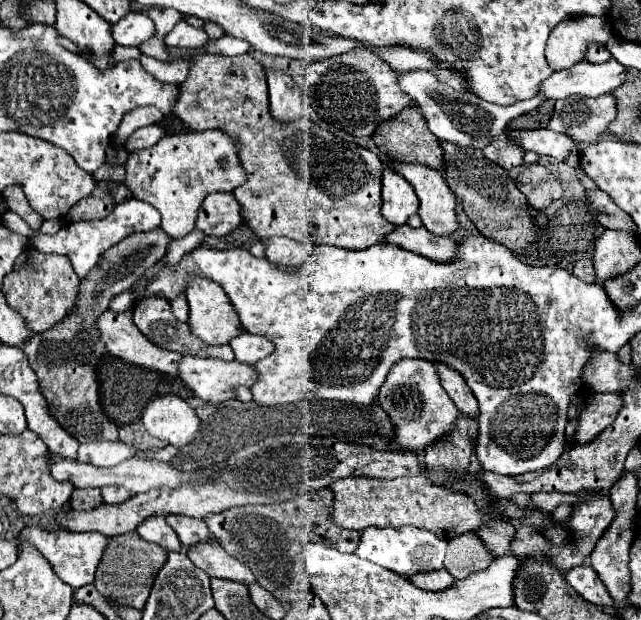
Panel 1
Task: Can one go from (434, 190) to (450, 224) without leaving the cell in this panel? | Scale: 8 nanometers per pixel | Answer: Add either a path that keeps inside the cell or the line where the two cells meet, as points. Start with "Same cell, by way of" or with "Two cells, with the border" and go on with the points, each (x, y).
Same cell, by way of (434, 208)

